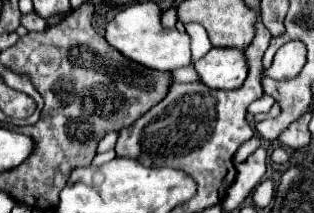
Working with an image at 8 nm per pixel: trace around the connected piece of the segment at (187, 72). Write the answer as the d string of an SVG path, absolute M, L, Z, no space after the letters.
M192 65L172 71L172 83L192 83L192 81L198 81L196 71L192 69Z

